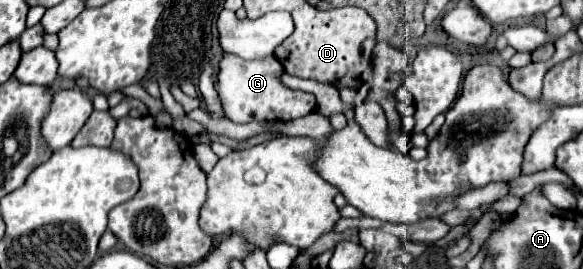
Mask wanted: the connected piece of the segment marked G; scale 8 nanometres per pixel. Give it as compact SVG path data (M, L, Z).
M223 54L217 72L217 92L223 102L223 112L229 120L247 124L247 122L273 122L273 120L295 120L307 116L315 110L315 96L289 90L281 82L281 64L273 56L257 58L257 60L243 60L233 54Z

